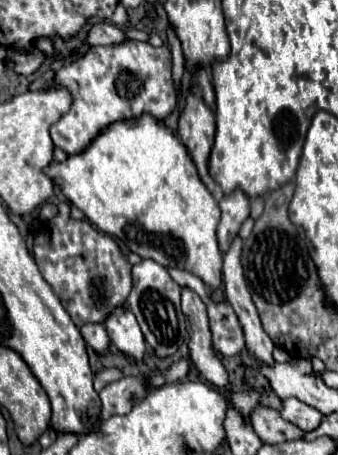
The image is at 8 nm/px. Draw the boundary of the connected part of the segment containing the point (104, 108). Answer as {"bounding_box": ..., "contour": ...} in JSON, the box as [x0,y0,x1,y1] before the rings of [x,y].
{"bounding_box":[50,41,176,155],"contour":[[[126,41],[114,47],[92,47],[80,61],[72,63],[70,67],[64,67],[56,73],[56,85],[70,89],[74,95],[74,103],[70,111],[50,129],[52,141],[56,147],[66,151],[68,155],[82,153],[94,139],[104,131],[110,123],[124,121],[124,119],[138,119],[140,115],[148,113],[154,119],[166,119],[172,109],[176,107],[176,93],[174,93],[174,83],[172,83],[172,61],[170,61],[170,49],[166,45],[162,47],[152,47],[150,43],[140,43],[140,41]]]}

